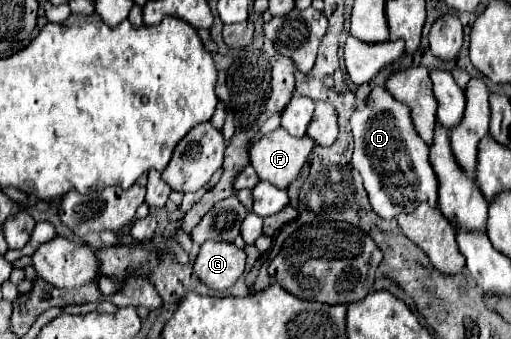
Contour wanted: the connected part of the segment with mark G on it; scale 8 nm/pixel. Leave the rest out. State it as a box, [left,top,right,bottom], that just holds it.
[195,241,245,289]

